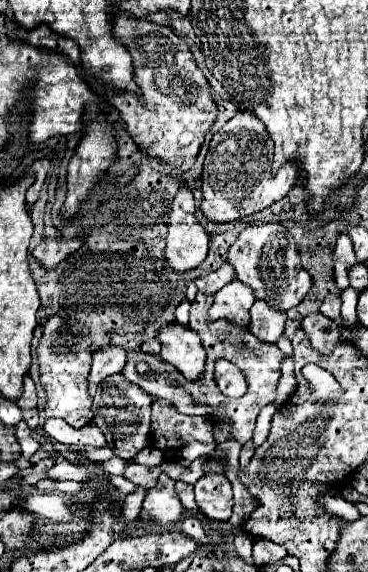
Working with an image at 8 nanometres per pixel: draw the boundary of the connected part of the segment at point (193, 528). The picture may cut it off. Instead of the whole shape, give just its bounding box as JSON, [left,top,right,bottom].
[185,516,207,544]

